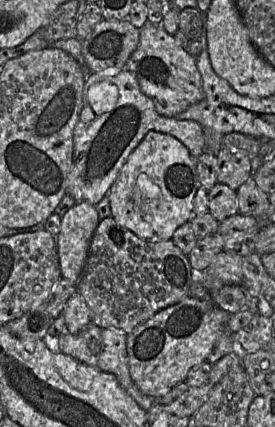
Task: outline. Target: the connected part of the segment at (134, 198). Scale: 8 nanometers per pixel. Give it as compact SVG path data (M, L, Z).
M150 131L133 151L120 176L110 190L114 217L136 236L147 241L167 241L192 218L192 209L200 187L197 160L183 144L165 133Z

